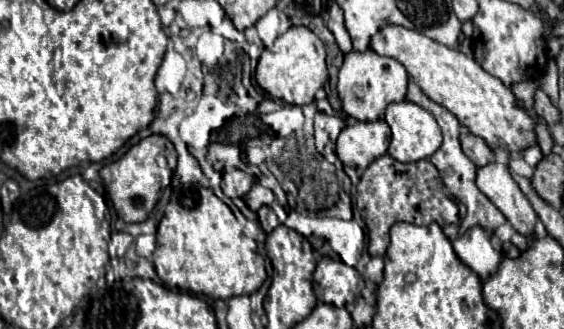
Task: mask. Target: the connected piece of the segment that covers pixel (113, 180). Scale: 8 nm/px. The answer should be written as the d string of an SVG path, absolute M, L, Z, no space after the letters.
M148 136L132 146L120 160L106 164L100 176L116 214L124 222L144 222L160 200L161 191L171 184L175 168L176 151L172 142L164 136Z

